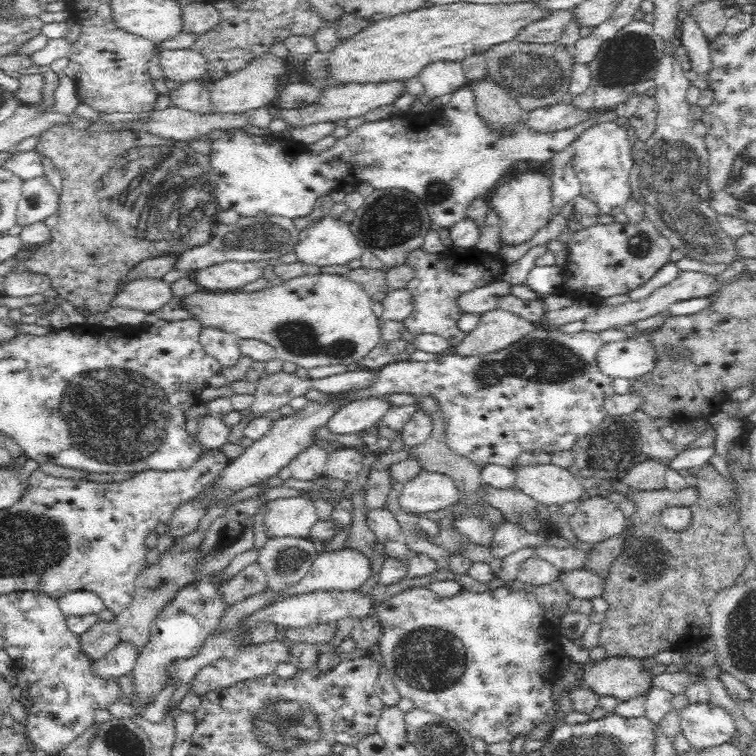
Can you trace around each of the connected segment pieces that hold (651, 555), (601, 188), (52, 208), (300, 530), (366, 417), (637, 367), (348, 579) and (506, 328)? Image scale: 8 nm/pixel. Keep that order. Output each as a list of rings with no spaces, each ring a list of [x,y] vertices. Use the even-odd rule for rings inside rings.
[[[708,461],[702,464],[699,468],[692,471],[693,474],[698,479],[698,486],[696,488],[684,488],[678,492],[674,492],[668,489],[662,490],[650,490],[650,491],[634,491],[632,494],[627,496],[633,502],[636,502],[638,507],[637,514],[632,518],[627,520],[627,528],[631,529],[629,534],[629,540],[626,541],[626,546],[624,546],[624,552],[614,560],[612,566],[608,572],[608,578],[605,579],[605,594],[602,596],[611,607],[611,610],[604,614],[604,622],[601,625],[601,632],[598,647],[605,650],[606,659],[612,657],[632,657],[637,658],[642,661],[645,658],[655,658],[664,652],[664,650],[674,650],[674,652],[685,651],[691,646],[696,646],[704,636],[709,635],[709,607],[711,606],[712,600],[717,596],[718,593],[724,591],[725,589],[731,588],[738,580],[742,577],[742,572],[744,568],[748,566],[751,562],[751,556],[749,550],[747,549],[746,543],[743,540],[743,533],[738,527],[738,508],[737,508],[737,498],[734,492],[734,486],[726,482],[725,477],[720,474],[718,470]],[[668,507],[690,507],[692,511],[691,524],[688,524],[688,528],[684,528],[682,532],[675,532],[664,527],[658,520],[662,510]]]
[[[598,122],[598,124],[592,124],[590,128],[582,130],[568,146],[571,150],[569,165],[581,184],[581,195],[596,203],[602,214],[611,214],[612,216],[620,214],[631,195],[629,174],[635,163],[630,152],[632,141],[631,133],[624,129],[622,124],[618,122]]]
[[[46,177],[23,181],[21,187],[16,212],[17,224],[25,227],[45,221],[56,213],[59,199]]]
[[[301,497],[268,501],[262,522],[266,538],[309,538],[311,529],[320,521],[313,503]]]
[[[360,397],[342,406],[328,422],[328,428],[336,434],[359,434],[367,430],[375,430],[382,417],[390,408],[388,397]]]
[[[637,329],[628,339],[619,337],[615,342],[604,343],[598,347],[595,361],[604,376],[612,380],[626,378],[630,381],[652,370],[655,352],[652,344]]]
[[[340,549],[329,553],[320,552],[310,572],[299,584],[282,592],[282,596],[310,594],[320,590],[360,590],[372,578],[372,562],[357,549]]]
[[[496,307],[481,316],[475,329],[467,333],[466,338],[451,349],[458,355],[484,355],[504,350],[514,342],[518,342],[532,330],[536,324]]]

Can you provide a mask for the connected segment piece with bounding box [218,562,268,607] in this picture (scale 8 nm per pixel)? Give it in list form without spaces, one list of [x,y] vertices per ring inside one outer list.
[[[254,562],[221,583],[218,586],[218,593],[226,607],[232,607],[235,603],[263,594],[267,588],[264,573]]]

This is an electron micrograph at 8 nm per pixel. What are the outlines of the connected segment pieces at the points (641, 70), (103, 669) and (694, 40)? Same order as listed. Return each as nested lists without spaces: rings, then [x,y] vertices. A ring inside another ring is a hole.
[[[644,20],[630,22],[614,39],[603,43],[598,57],[588,64],[591,70],[591,85],[588,90],[574,97],[568,95],[565,101],[587,112],[602,108],[614,111],[618,104],[625,102],[634,93],[638,82],[653,78],[660,53],[661,46],[655,38],[652,24]]]
[[[120,642],[112,652],[90,665],[92,676],[112,680],[124,674],[130,675],[139,653],[127,642]]]
[[[683,15],[682,20],[681,45],[688,52],[692,72],[696,72],[699,79],[704,79],[712,70],[710,42],[700,26],[690,17]]]

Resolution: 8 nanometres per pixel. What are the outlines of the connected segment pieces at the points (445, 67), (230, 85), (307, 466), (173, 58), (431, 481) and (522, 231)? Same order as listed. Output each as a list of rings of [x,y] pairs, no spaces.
[[[460,61],[429,64],[417,74],[417,77],[423,88],[423,96],[428,100],[456,92],[468,84]]]
[[[267,53],[264,57],[246,64],[246,68],[242,68],[240,72],[212,82],[208,87],[210,101],[208,115],[243,114],[265,105],[273,105],[279,89],[276,82],[282,74],[284,74],[282,58]]]
[[[314,442],[306,451],[300,452],[294,460],[288,464],[294,480],[313,481],[324,474],[328,454],[320,445]]]
[[[159,50],[157,56],[161,78],[183,83],[189,80],[206,80],[207,62],[194,50]]]
[[[422,470],[404,484],[400,505],[404,513],[424,513],[436,516],[446,513],[448,507],[460,502],[460,493],[446,475]]]
[[[527,171],[509,182],[490,190],[485,201],[491,210],[496,213],[500,223],[500,239],[502,244],[522,244],[530,240],[534,234],[544,228],[551,219],[552,179],[539,171]]]

